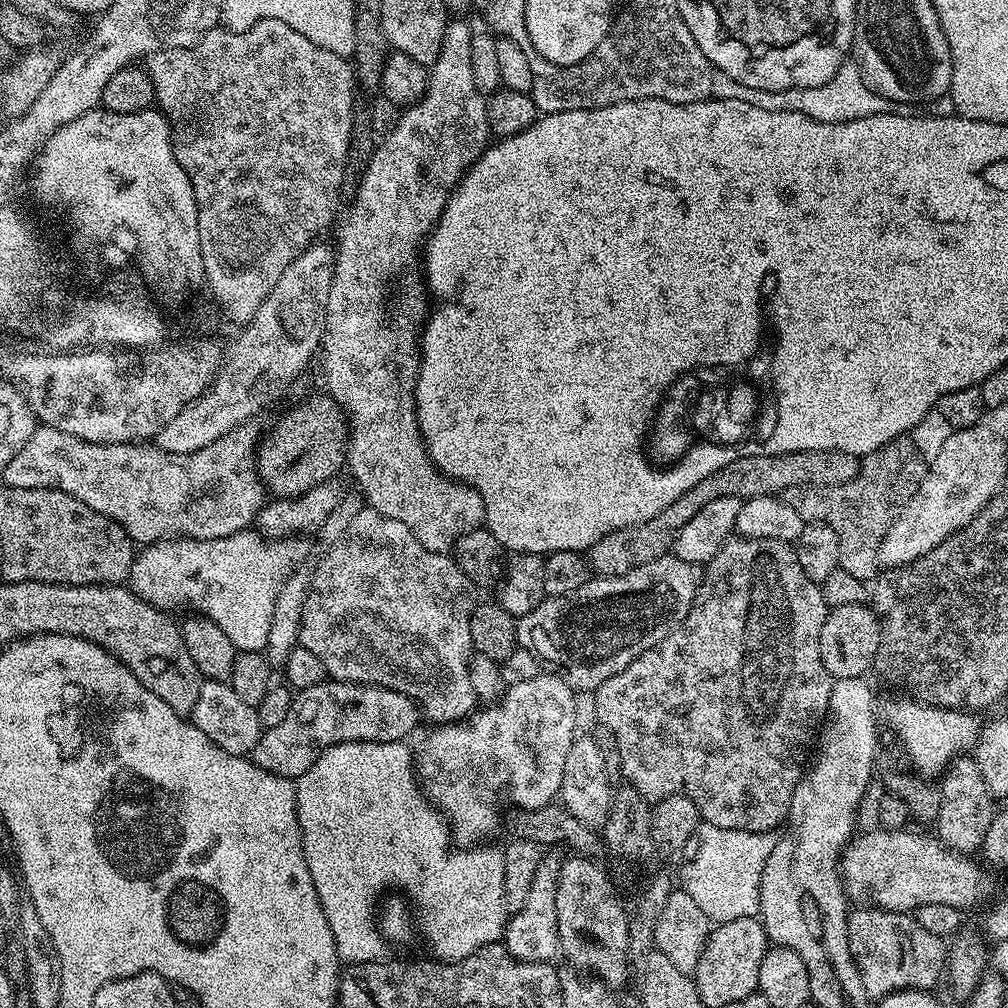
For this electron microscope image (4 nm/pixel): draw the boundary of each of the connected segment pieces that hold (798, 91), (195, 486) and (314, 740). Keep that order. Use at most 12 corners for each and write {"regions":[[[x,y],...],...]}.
{"regions":[[[844,63],[822,86],[754,90],[716,74],[712,96],[831,124],[902,106]],[[40,426],[10,488],[62,490],[140,546],[245,531],[258,432],[194,454]],[[325,678],[250,759],[298,778],[330,746],[407,741],[415,700]]]}

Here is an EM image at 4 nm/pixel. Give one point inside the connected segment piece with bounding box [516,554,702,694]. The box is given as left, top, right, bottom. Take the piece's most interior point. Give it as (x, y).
(594, 632)

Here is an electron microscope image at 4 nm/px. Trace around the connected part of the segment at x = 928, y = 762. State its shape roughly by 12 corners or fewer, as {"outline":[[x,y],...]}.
{"outline":[[911,698],[883,705],[913,769],[940,778],[975,749],[971,711]]}

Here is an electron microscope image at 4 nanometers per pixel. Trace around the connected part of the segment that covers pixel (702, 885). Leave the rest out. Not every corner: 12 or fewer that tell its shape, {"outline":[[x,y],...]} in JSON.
{"outline":[[701,823],[682,890],[713,923],[757,917],[769,833]]}

